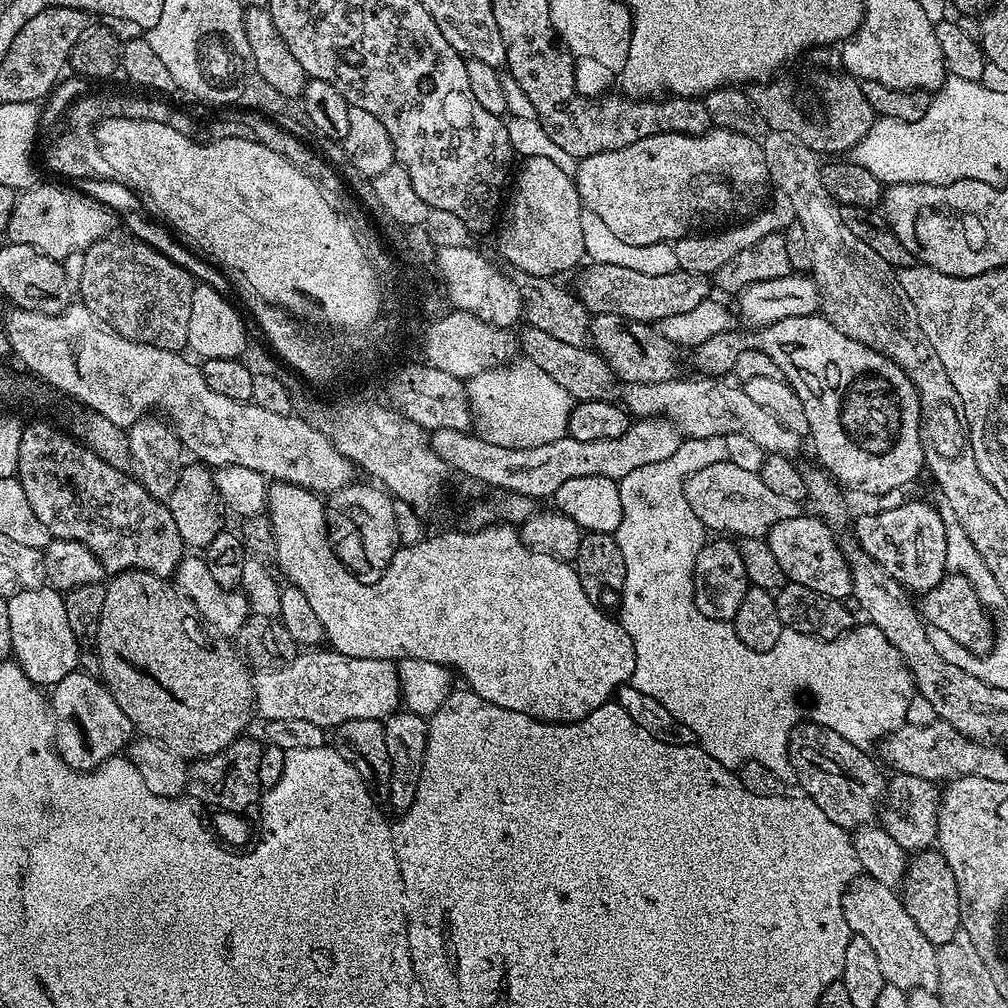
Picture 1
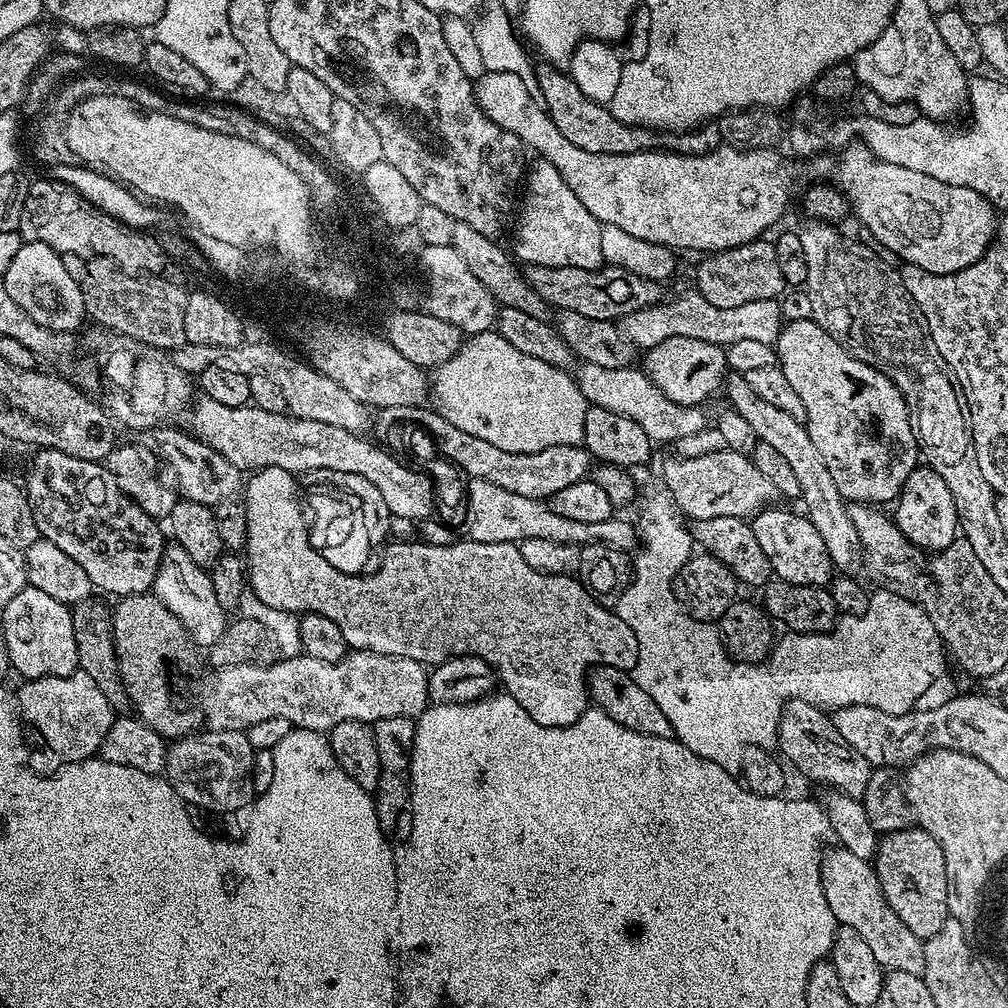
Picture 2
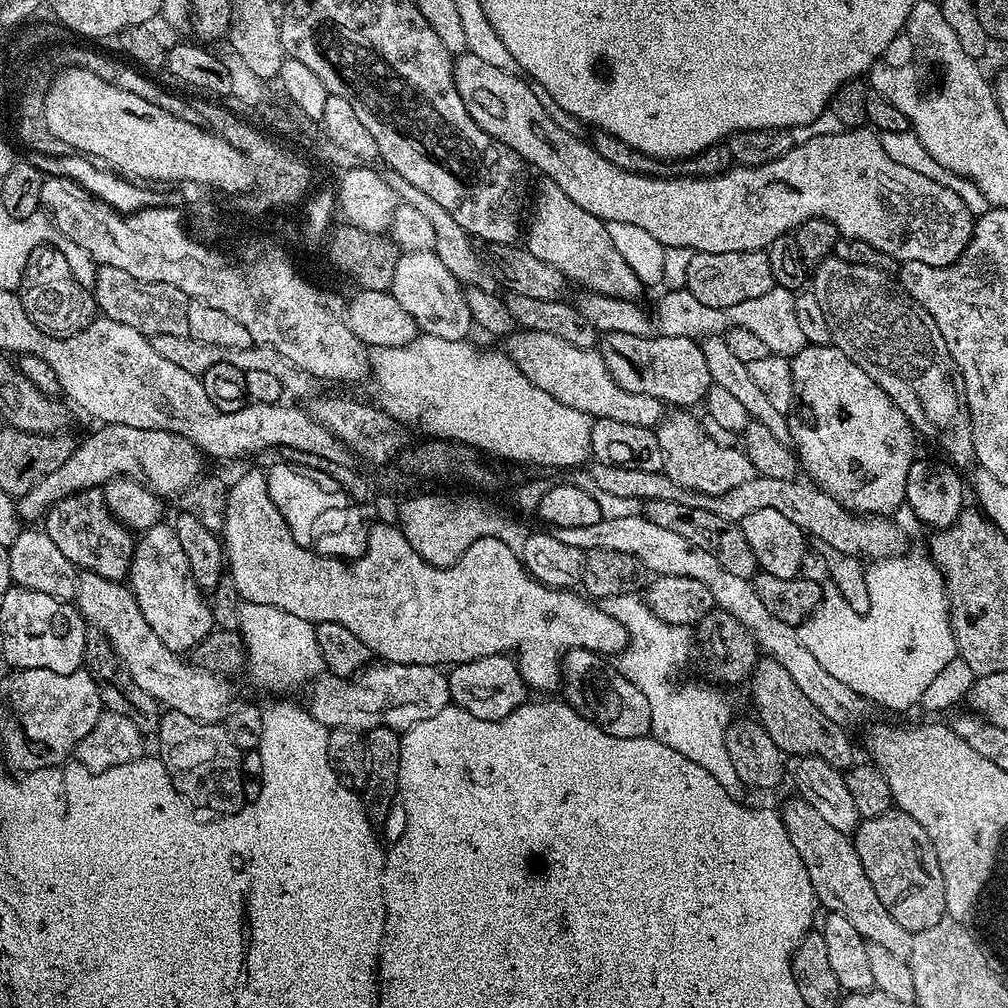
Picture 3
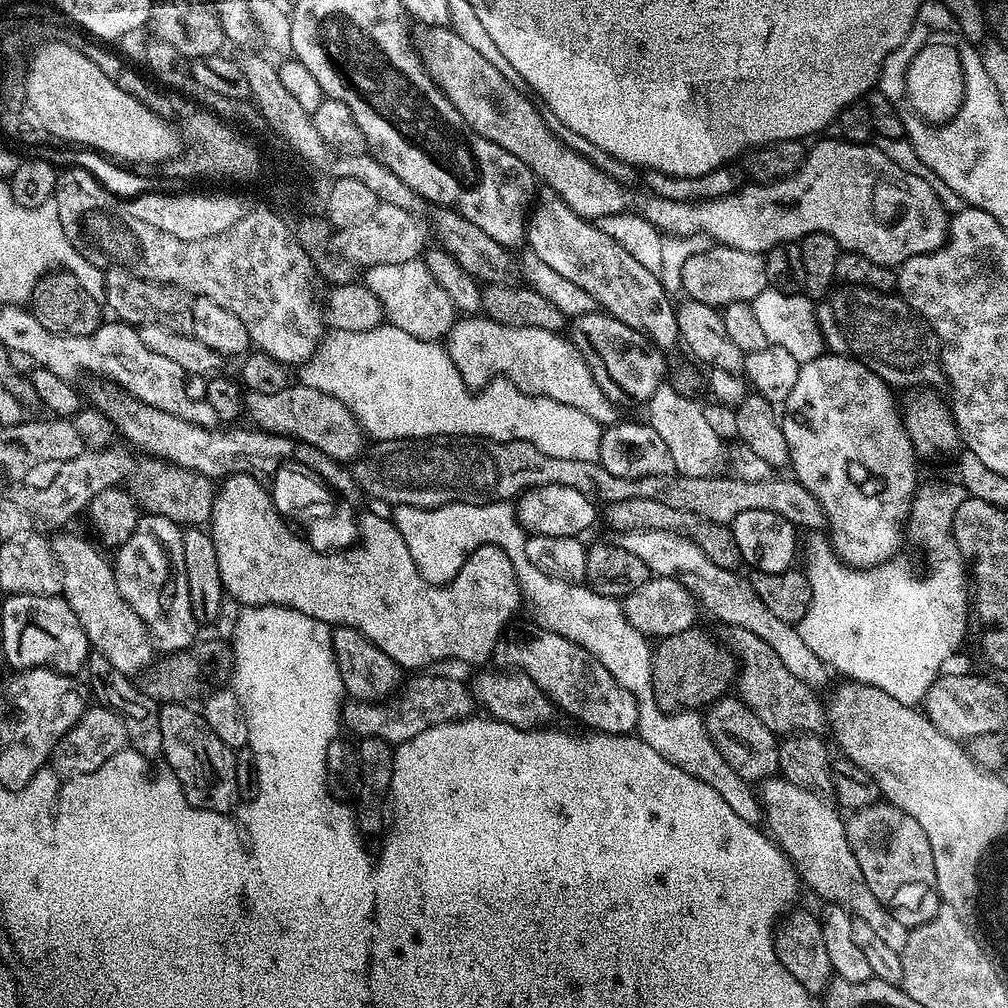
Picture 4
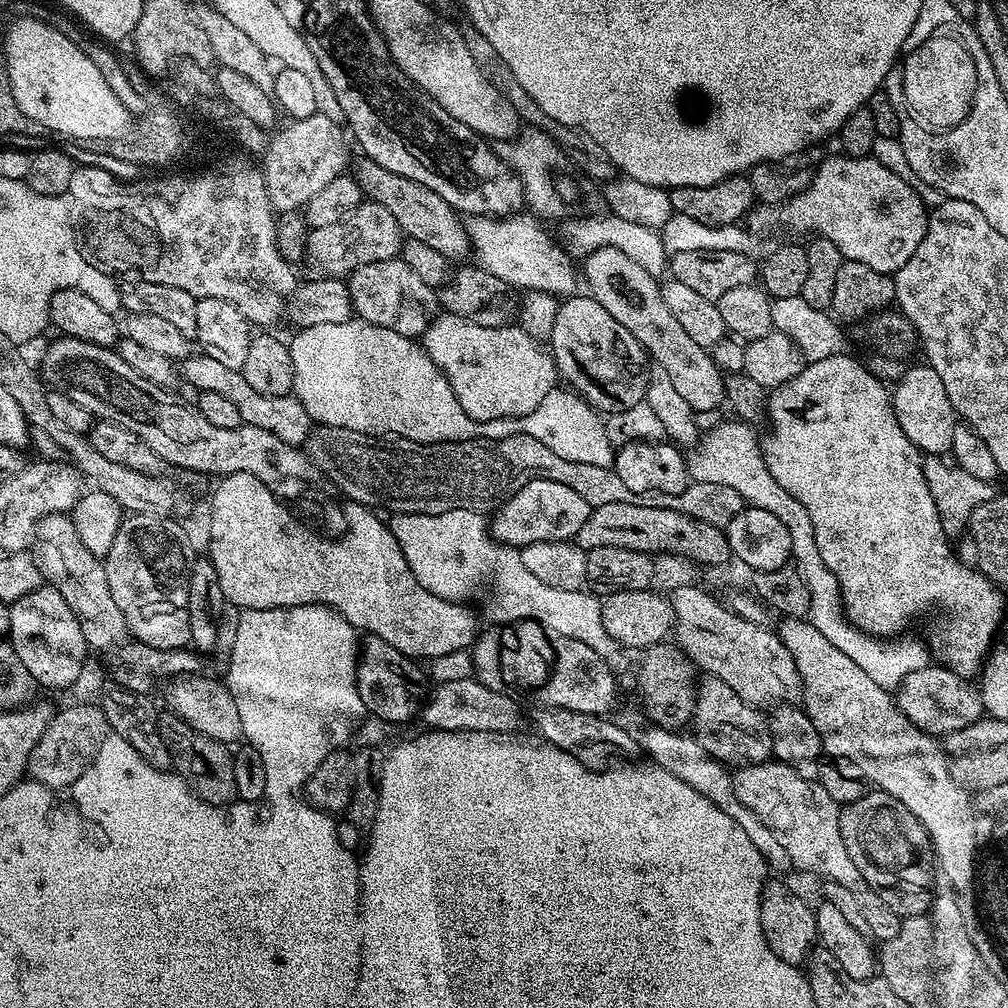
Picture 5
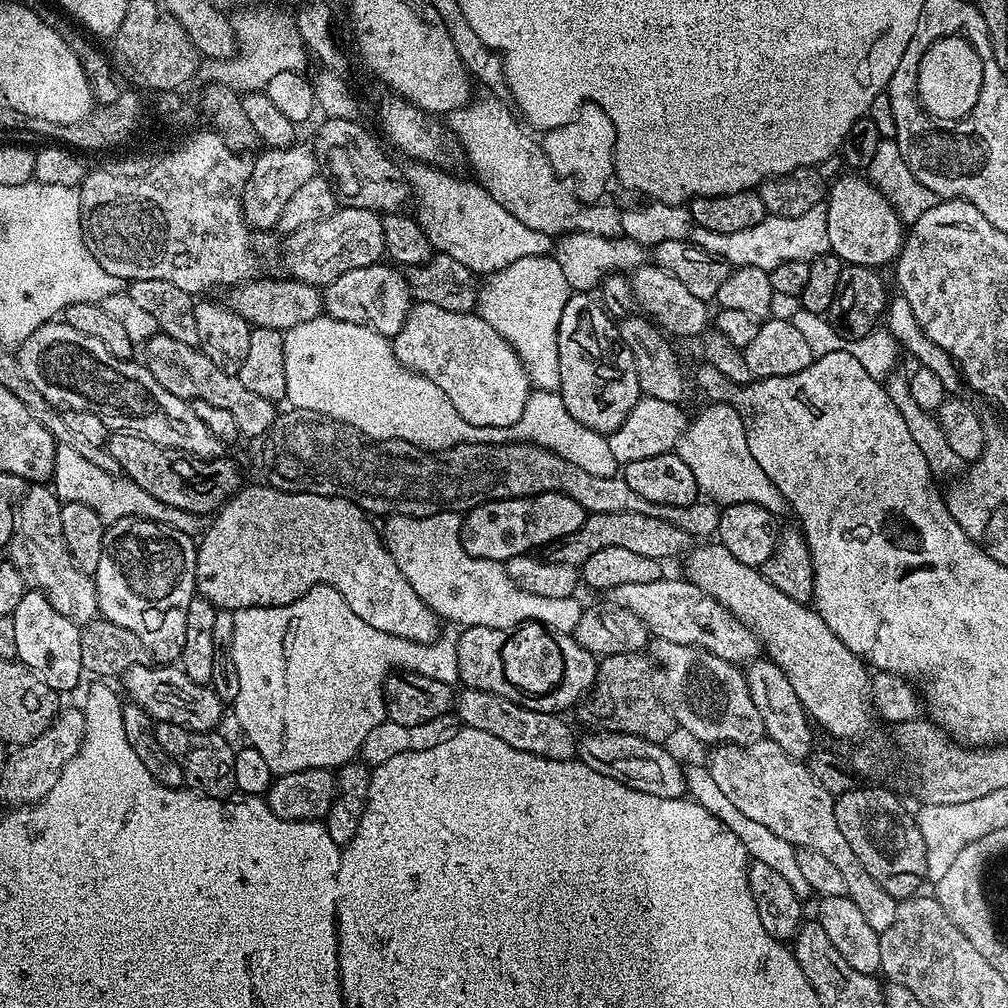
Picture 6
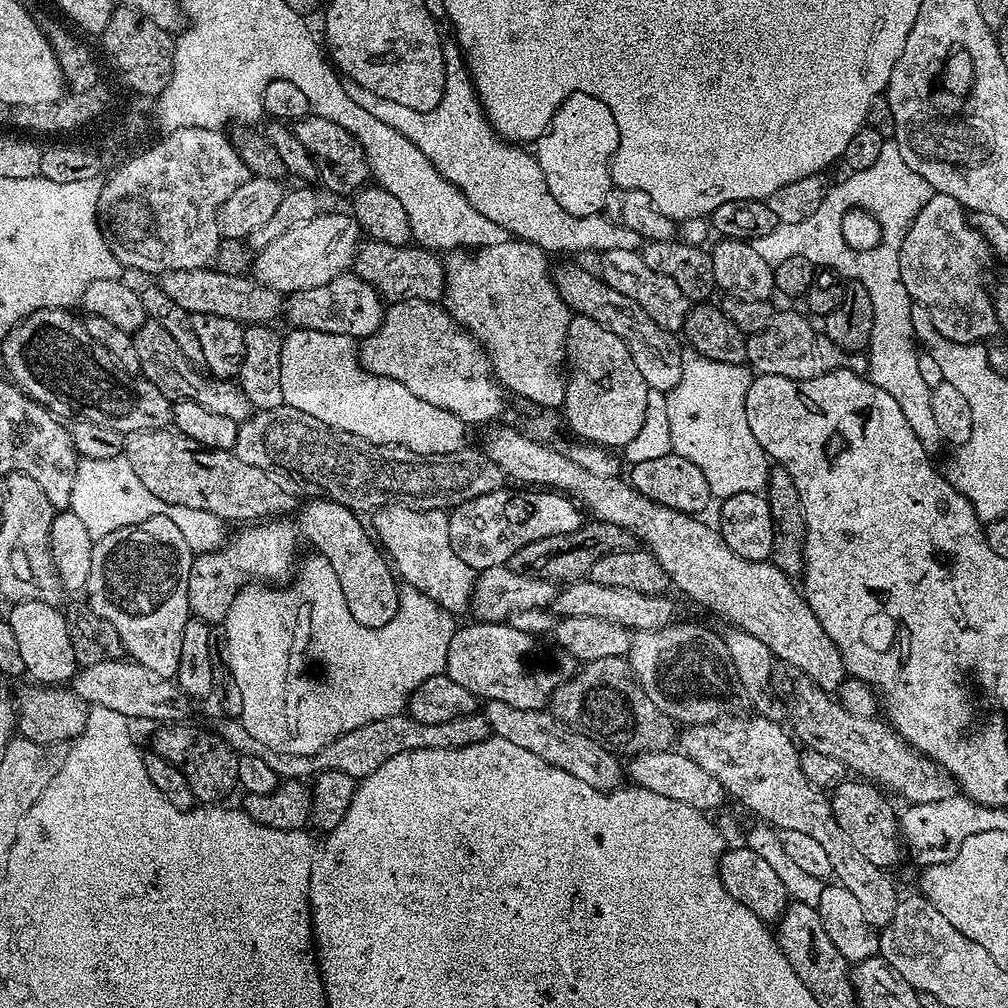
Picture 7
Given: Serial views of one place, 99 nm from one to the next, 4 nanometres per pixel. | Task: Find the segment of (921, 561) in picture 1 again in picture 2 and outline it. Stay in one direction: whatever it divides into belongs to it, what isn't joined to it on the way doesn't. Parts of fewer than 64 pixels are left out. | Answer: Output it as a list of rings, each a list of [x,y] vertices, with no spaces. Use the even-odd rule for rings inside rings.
[[[917,466],[909,474],[895,501],[894,519],[902,534],[917,549],[935,554],[944,548],[949,548],[958,539],[960,519],[958,510],[954,506],[954,494],[950,494],[949,487],[942,480],[941,475],[927,466]]]

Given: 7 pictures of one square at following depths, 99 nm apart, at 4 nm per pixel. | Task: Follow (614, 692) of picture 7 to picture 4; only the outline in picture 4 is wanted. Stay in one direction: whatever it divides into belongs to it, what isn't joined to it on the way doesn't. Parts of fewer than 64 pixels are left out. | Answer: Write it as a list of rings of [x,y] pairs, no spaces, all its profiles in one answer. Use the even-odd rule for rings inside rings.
[[[700,626],[690,630],[682,630],[682,634],[665,636],[652,650],[652,689],[654,698],[665,710],[704,710],[717,700],[729,695],[731,686],[738,676],[738,661],[728,645],[716,640],[708,632],[703,632]]]

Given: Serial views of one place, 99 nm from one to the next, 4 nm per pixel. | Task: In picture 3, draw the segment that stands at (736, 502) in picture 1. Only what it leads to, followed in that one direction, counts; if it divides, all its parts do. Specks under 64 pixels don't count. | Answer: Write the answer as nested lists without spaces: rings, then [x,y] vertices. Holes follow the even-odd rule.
[[[672,410],[654,428],[658,446],[664,455],[664,474],[680,488],[700,492],[706,496],[720,496],[757,475],[756,467],[739,447],[719,445],[701,427],[701,421],[691,416],[688,410]]]

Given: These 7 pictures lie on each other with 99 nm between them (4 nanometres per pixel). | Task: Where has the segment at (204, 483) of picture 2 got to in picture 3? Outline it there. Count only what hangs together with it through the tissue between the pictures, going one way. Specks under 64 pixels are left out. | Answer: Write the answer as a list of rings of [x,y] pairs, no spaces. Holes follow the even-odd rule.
[[[106,424],[86,440],[80,440],[72,457],[61,468],[45,473],[41,484],[32,487],[25,496],[19,497],[18,511],[21,521],[45,519],[49,508],[55,508],[67,496],[78,492],[99,489],[109,480],[131,478],[144,484],[161,498],[179,497],[191,484],[201,479],[205,457],[189,440],[166,430],[142,430],[138,426]]]

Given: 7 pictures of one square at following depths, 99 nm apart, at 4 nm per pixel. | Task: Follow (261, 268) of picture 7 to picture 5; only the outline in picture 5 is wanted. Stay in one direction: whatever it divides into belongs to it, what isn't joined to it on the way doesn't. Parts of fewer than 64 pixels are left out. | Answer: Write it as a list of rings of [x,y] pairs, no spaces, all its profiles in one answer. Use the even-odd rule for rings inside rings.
[[[371,202],[361,203],[349,216],[342,217],[338,222],[330,226],[322,226],[309,231],[307,236],[306,256],[312,259],[321,268],[323,275],[328,278],[347,278],[351,276],[358,266],[366,266],[370,262],[382,262],[383,260],[394,260],[402,252],[402,233],[398,222],[394,222],[394,214],[386,210],[386,206]]]

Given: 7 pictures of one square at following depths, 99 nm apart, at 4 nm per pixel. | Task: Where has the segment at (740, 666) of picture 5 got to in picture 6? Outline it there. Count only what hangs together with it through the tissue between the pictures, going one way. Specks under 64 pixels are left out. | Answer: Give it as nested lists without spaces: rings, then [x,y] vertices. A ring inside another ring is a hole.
[[[687,578],[679,580],[655,580],[634,582],[631,586],[614,586],[610,589],[611,603],[622,606],[648,624],[649,633],[657,640],[682,642],[682,646],[694,646],[713,652],[728,664],[747,665],[761,655],[760,640],[741,620],[734,618],[722,602],[706,594]]]

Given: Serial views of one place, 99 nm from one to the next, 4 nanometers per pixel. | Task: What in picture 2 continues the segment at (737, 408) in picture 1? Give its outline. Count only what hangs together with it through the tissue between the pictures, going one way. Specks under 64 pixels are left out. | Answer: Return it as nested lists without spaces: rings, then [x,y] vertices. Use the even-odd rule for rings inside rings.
[[[583,363],[580,368],[578,376],[576,375],[576,383],[588,402],[633,419],[655,443],[674,444],[677,440],[696,434],[707,427],[708,420],[703,407],[674,403],[639,367],[610,368]]]

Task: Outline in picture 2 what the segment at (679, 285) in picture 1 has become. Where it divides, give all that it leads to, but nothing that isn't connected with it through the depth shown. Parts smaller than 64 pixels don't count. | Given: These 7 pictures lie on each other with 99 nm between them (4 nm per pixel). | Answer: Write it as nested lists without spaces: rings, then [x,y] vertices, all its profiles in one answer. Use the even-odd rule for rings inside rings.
[[[529,264],[523,269],[524,277],[534,286],[534,292],[553,309],[574,310],[586,318],[619,321],[620,317],[659,304],[662,299],[661,281],[630,274],[625,268],[601,266],[596,269],[579,269],[577,266],[542,266]]]

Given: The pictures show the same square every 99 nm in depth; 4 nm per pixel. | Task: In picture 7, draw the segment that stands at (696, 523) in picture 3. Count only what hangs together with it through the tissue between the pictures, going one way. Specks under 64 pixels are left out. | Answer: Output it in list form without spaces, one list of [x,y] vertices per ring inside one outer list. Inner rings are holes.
[[[584,522],[581,523],[578,530],[574,530],[570,534],[558,534],[550,538],[542,538],[538,542],[530,542],[530,546],[522,546],[522,550],[518,550],[508,559],[507,567],[512,568],[518,574],[537,576],[543,580],[549,580],[550,583],[557,586],[563,586],[572,584],[575,580],[585,579],[590,570],[590,566],[594,566],[594,562],[598,562],[598,558],[609,556],[615,552],[631,552],[633,548],[634,537],[626,530],[622,530],[622,526],[602,524],[599,522]]]

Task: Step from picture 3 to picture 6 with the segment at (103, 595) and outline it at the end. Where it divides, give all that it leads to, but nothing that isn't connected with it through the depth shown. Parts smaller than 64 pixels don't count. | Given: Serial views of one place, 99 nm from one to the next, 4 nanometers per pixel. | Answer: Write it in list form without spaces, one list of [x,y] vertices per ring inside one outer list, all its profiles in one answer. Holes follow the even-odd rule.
[[[40,482],[33,483],[16,509],[16,528],[12,531],[6,556],[24,574],[25,581],[33,589],[48,597],[58,614],[66,614],[66,618],[83,626],[97,619],[100,610],[96,582],[89,573],[79,568],[66,546],[66,538],[62,534],[61,503],[51,487]]]

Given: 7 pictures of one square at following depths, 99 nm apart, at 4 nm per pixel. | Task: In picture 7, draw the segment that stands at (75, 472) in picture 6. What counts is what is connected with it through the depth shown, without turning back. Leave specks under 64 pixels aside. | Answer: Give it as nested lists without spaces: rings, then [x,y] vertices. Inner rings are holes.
[[[123,454],[106,460],[81,459],[77,463],[70,511],[78,514],[79,520],[86,525],[86,530],[90,530],[93,541],[102,539],[122,526],[162,515],[170,518],[174,526],[178,526],[182,538],[186,538],[186,546],[190,546],[193,554],[211,552],[221,547],[226,540],[225,521],[206,510],[167,504],[162,498],[158,498],[158,494],[152,494],[150,490],[146,490],[146,486],[142,486],[142,482],[138,482],[138,474],[134,474],[134,469]]]

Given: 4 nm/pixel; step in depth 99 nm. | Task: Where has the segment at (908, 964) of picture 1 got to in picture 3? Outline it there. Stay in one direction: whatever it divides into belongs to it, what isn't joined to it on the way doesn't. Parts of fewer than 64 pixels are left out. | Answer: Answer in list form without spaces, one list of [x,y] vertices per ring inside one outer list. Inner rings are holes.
[[[799,799],[786,801],[784,805],[779,805],[778,811],[786,826],[786,834],[790,834],[790,842],[794,842],[794,850],[798,850],[798,858],[802,858],[806,866],[806,874],[810,874],[817,901],[823,907],[825,904],[828,912],[837,912],[842,914],[842,918],[850,918],[858,934],[862,934],[869,943],[883,946],[890,950],[890,954],[894,954],[894,958],[908,961],[912,953],[913,933],[898,926],[890,910],[886,910],[878,894],[874,894],[874,886],[870,886],[870,878],[866,878],[866,870],[862,870],[855,843],[826,822],[811,799]]]

